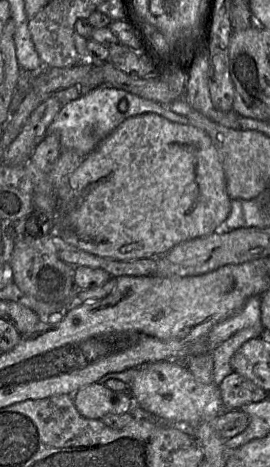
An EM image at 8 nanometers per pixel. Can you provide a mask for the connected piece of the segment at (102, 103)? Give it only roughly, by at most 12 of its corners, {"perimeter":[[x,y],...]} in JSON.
{"perimeter":[[99,86],[62,105],[49,125],[61,150],[86,156],[124,120],[187,118]]}

